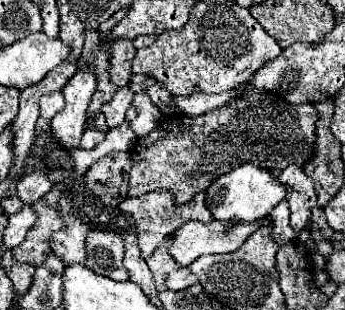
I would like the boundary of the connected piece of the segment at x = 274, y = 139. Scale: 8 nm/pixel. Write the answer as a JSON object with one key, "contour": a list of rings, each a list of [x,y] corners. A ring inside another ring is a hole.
{"contour":[[[251,91],[241,99],[241,103],[233,103],[233,107],[221,107],[221,111],[209,111],[209,115],[199,117],[187,117],[181,113],[173,113],[163,119],[163,123],[153,129],[149,135],[137,139],[137,147],[131,151],[133,169],[131,169],[131,185],[129,195],[137,197],[149,191],[157,189],[169,189],[175,193],[177,203],[189,201],[191,195],[197,191],[207,189],[217,177],[229,173],[231,169],[253,163],[267,171],[283,171],[287,165],[303,167],[313,157],[313,145],[315,145],[315,123],[319,119],[319,113],[313,105],[301,105],[301,107],[289,107],[289,103],[277,99],[277,95],[255,95],[257,91]]]}

